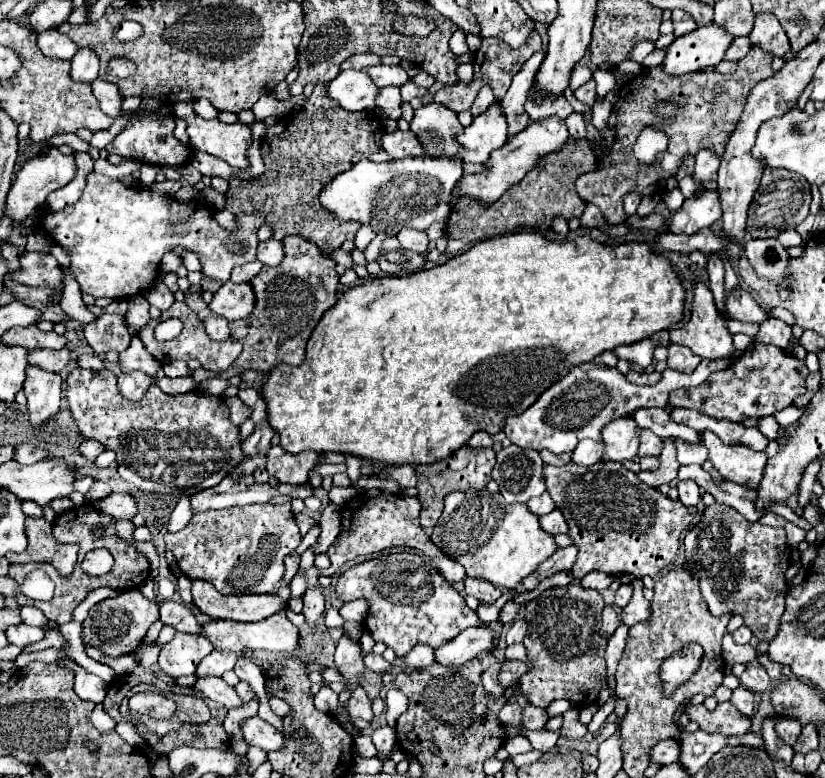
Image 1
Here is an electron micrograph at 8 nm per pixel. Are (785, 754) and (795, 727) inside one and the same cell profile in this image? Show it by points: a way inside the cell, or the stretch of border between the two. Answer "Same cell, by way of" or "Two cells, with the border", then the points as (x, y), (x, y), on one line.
Two cells, with the border (775, 719), (775, 731), (778, 735), (778, 738), (780, 738), (780, 740), (783, 740), (784, 744), (789, 744), (790, 746), (792, 746)

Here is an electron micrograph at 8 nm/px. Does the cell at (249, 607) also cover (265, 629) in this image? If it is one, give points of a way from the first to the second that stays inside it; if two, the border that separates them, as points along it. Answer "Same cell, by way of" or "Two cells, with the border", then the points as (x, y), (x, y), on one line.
Two cells, with the border (211, 620), (235, 620), (236, 622), (245, 623), (259, 622), (279, 612), (286, 604)

